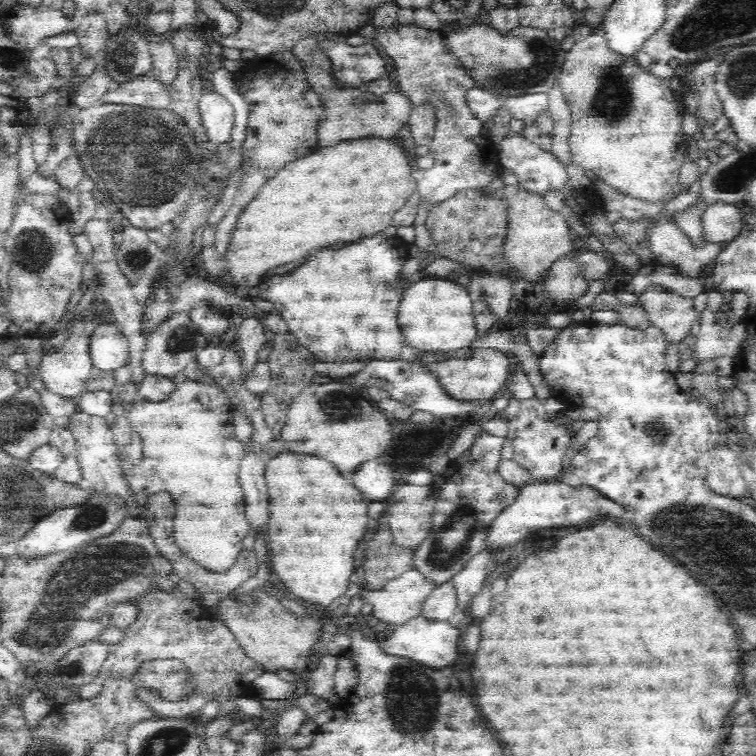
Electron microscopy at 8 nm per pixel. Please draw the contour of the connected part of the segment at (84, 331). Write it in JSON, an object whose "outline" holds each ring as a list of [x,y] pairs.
{"outline":[[[93,322],[72,325],[73,330],[66,343],[57,348],[57,352],[43,355],[38,370],[48,390],[51,390],[54,394],[59,394],[64,399],[75,400],[87,391],[86,382],[93,369],[90,358],[90,336],[92,336],[94,330],[98,330],[97,326],[98,324],[93,324]]]}

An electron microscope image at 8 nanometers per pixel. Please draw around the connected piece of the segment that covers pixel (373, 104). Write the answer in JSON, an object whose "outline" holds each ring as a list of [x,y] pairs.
{"outline":[[[315,36],[301,38],[291,48],[291,51],[294,58],[301,62],[309,90],[314,92],[322,102],[322,108],[317,111],[319,121],[315,132],[318,134],[317,140],[320,148],[330,148],[344,140],[376,137],[390,140],[400,133],[403,124],[408,122],[412,108],[405,94],[390,91],[377,96],[367,89],[366,84],[360,87],[346,87],[338,83],[336,75],[332,73],[332,59],[324,52],[320,41]]]}

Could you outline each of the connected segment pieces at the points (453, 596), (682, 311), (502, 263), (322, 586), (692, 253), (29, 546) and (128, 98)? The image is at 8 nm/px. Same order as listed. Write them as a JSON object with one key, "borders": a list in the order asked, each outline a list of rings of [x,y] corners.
{"borders":[[[[451,581],[438,585],[422,603],[420,616],[432,622],[454,621],[457,614],[457,594]]],[[[650,284],[639,295],[637,304],[645,310],[650,324],[662,329],[664,332],[669,343],[669,348],[666,350],[665,363],[667,369],[671,373],[675,373],[678,371],[681,362],[679,353],[684,347],[684,340],[692,330],[696,330],[699,320],[698,314],[694,310],[692,299],[680,296],[680,294],[676,294],[664,286]]],[[[461,190],[454,194],[452,198],[440,202],[428,211],[426,218],[426,228],[436,245],[435,251],[447,260],[459,263],[466,271],[496,275],[496,277],[506,278],[511,284],[520,281],[517,270],[509,266],[509,262],[504,257],[504,247],[507,238],[508,212],[505,200],[496,200],[493,197],[487,198],[482,190]]],[[[280,454],[266,466],[266,480],[270,492],[270,514],[268,514],[268,538],[270,538],[270,554],[268,560],[272,564],[274,574],[284,584],[284,592],[292,596],[320,606],[330,606],[339,596],[348,590],[350,572],[354,570],[354,550],[360,540],[364,540],[371,518],[366,514],[366,506],[362,495],[352,482],[344,480],[342,474],[334,470],[326,460],[304,454]]],[[[664,210],[656,216],[657,224],[649,231],[652,251],[661,265],[674,265],[678,274],[689,278],[706,278],[706,266],[716,260],[722,244],[697,246],[676,223],[666,223]]],[[[78,410],[69,419],[68,429],[74,435],[75,454],[80,465],[82,478],[84,478],[84,485],[91,489],[91,493],[83,503],[71,507],[58,507],[48,516],[43,516],[38,522],[35,522],[35,525],[24,535],[24,538],[17,542],[16,554],[22,555],[26,559],[40,558],[58,551],[75,549],[97,538],[110,536],[114,530],[118,530],[118,526],[126,518],[126,502],[132,493],[128,489],[126,478],[122,476],[119,469],[117,456],[115,456],[118,452],[118,446],[114,442],[113,432],[108,428],[105,418]]],[[[150,71],[126,82],[113,84],[103,96],[104,103],[164,109],[172,104],[170,89]]]]}

